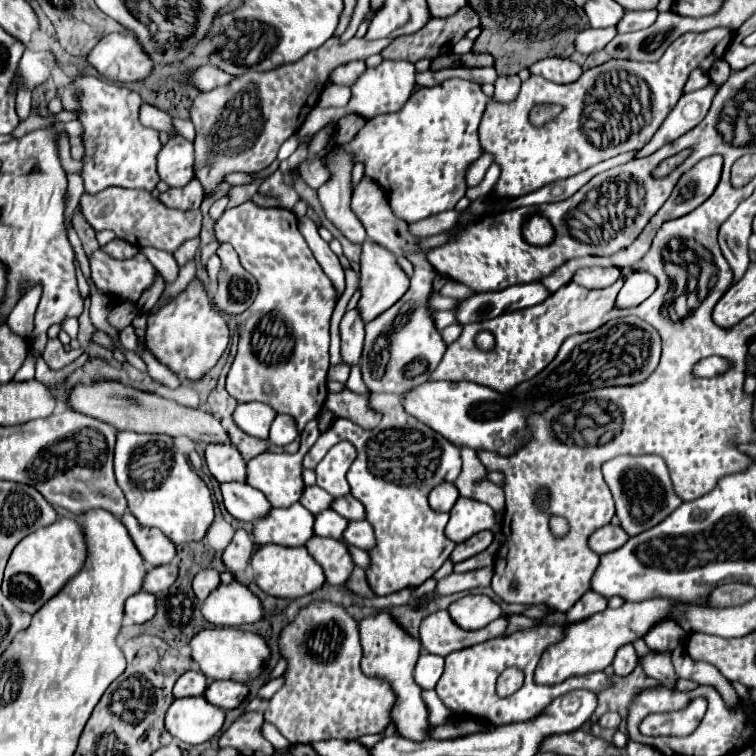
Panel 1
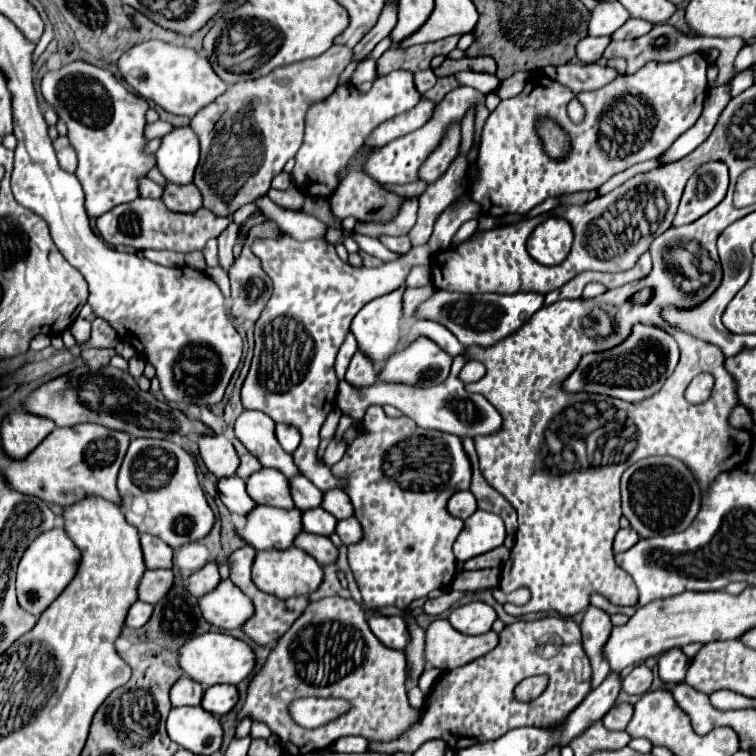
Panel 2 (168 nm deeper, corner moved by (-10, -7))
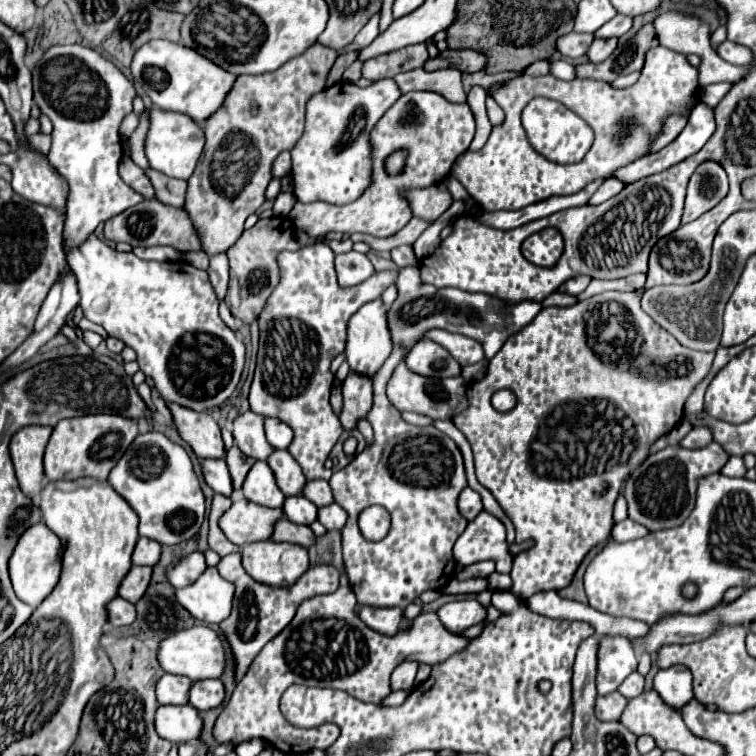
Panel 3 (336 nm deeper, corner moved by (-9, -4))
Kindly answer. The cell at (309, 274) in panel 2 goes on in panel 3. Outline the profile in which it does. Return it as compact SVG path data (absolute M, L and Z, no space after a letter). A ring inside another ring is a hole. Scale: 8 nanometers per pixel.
M324 242L296 252L280 252L278 266L280 284L258 316L260 348L248 394L250 410L286 422L294 430L288 452L300 464L304 476L308 480L330 480L332 472L324 468L324 462L342 432L342 424L328 402L334 384L330 362L344 352L348 318L362 304L380 298L382 292L396 282L398 272L374 272L362 284L342 288L334 268L334 252Z

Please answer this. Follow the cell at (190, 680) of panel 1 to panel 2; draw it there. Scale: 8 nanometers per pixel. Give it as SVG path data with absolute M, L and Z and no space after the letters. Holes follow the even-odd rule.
M181 677L181 679L177 679L177 683L173 683L173 687L169 691L169 699L171 699L173 707L199 705L203 693L205 693L205 689L199 683L195 683L189 677Z

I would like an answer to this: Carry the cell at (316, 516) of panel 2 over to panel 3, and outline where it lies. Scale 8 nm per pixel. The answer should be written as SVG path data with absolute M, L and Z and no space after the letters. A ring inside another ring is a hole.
M304 496L286 498L284 512L286 512L286 518L294 524L312 524L318 520L318 508Z

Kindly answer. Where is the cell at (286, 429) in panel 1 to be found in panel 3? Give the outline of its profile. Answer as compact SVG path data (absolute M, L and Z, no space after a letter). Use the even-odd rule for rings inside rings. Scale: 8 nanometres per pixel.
M266 418L264 420L264 428L266 428L266 438L274 448L288 448L292 442L292 428L288 424L284 424L278 418Z

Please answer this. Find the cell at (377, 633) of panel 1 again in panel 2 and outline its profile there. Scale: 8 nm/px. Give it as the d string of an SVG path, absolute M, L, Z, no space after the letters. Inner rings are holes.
M371 615L369 617L369 627L371 631L377 635L377 639L391 647L391 649L399 649L403 651L407 641L409 641L409 631L407 631L407 623L401 615L393 615L393 617L385 617L385 615Z

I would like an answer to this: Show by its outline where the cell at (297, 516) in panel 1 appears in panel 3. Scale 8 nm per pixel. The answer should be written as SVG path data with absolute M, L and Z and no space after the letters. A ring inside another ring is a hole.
M238 498L220 518L220 528L236 546L270 540L274 526L286 514L282 508L266 508L246 498Z

